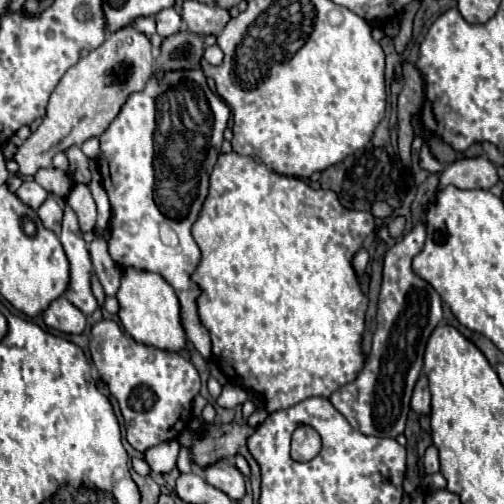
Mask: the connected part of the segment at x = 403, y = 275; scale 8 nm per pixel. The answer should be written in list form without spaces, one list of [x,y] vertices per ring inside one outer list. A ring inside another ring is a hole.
[[[425,226],[413,228],[401,242],[391,246],[383,262],[383,284],[379,292],[377,328],[371,340],[371,354],[357,378],[329,396],[333,406],[347,422],[371,436],[397,438],[405,430],[409,400],[423,368],[423,352],[429,334],[439,324],[443,310],[441,298],[431,284],[421,282],[411,268],[411,260],[425,244]]]

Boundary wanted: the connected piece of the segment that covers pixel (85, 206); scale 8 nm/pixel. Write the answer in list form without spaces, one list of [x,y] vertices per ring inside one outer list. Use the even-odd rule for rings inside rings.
[[[75,184],[67,196],[67,204],[75,210],[81,232],[91,232],[95,228],[97,212],[95,212],[95,200],[93,200],[89,188],[83,184]]]

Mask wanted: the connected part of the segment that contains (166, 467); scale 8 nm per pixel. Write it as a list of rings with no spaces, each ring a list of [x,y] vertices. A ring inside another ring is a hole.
[[[171,440],[171,442],[163,442],[159,446],[153,446],[145,452],[145,462],[149,464],[151,472],[155,474],[167,474],[175,468],[177,462],[177,454],[179,454],[179,442]]]

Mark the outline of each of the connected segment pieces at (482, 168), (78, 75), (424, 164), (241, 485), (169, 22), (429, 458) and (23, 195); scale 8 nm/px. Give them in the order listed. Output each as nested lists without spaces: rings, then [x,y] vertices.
[[[477,156],[477,158],[457,160],[449,168],[445,168],[439,188],[447,186],[447,184],[453,184],[457,188],[489,190],[497,180],[499,180],[497,166],[489,158]]]
[[[133,26],[109,32],[105,42],[97,50],[81,58],[59,80],[47,104],[47,118],[43,118],[35,134],[31,134],[15,154],[19,174],[27,178],[41,168],[51,168],[51,158],[57,152],[67,150],[73,144],[81,146],[87,138],[101,136],[111,120],[119,114],[127,96],[133,92],[141,92],[151,74],[153,58],[149,38],[137,32]]]
[[[425,132],[425,144],[421,148],[421,168],[425,168],[427,172],[441,172],[443,166],[437,162],[437,158],[431,154],[429,150],[429,144],[427,144],[427,138],[429,138],[429,132]]]
[[[227,460],[215,462],[215,466],[207,466],[207,470],[203,470],[203,476],[211,486],[219,488],[235,502],[239,502],[245,496],[245,480],[241,472]]]
[[[165,8],[159,14],[155,14],[155,22],[157,22],[157,34],[163,38],[177,34],[181,28],[181,16],[175,8]]]
[[[429,446],[427,448],[425,458],[423,458],[423,464],[425,464],[425,472],[427,474],[439,472],[439,456],[437,456],[437,448],[435,446]]]
[[[25,180],[23,186],[17,190],[17,196],[27,204],[31,206],[33,210],[37,210],[45,200],[47,200],[47,192],[35,182],[35,180]]]

